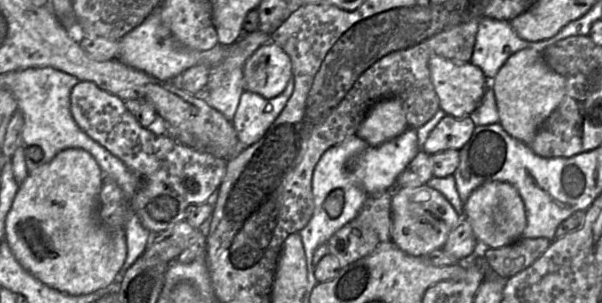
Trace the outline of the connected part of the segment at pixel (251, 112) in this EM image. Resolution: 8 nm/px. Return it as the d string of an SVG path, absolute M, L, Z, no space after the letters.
M292 77L285 89L273 98L264 98L259 94L244 90L232 124L242 147L258 141L287 104L294 90Z

